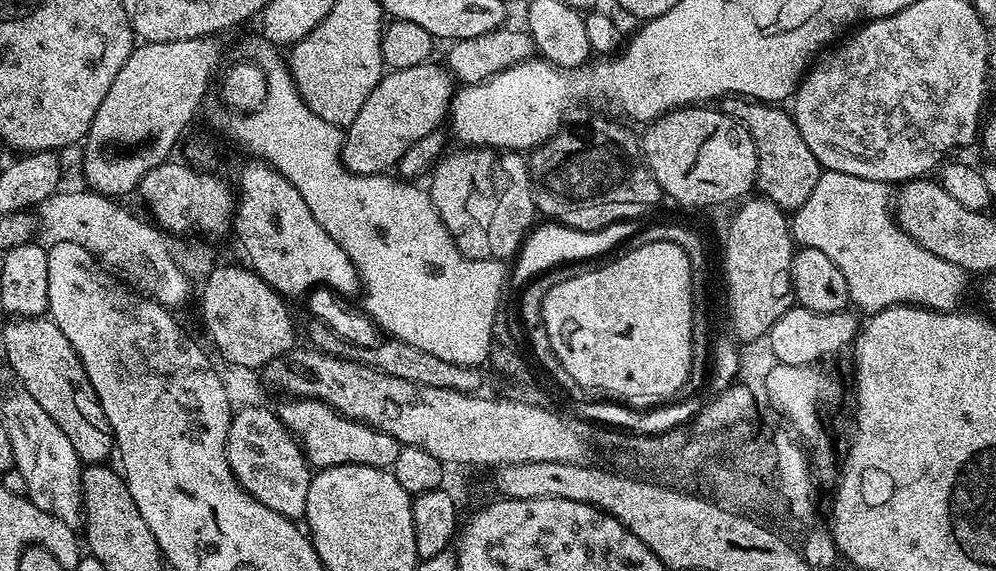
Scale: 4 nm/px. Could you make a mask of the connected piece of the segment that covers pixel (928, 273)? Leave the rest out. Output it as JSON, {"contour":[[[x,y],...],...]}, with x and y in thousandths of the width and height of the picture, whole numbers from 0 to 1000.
{"contour":[[[824,299],[821,326],[817,326],[813,347],[809,347],[809,354],[805,354],[805,361],[794,373],[793,391],[796,422],[802,433],[825,438],[825,445],[829,445],[829,452],[833,452],[833,459],[845,473],[852,527],[856,534],[860,532],[867,550],[884,546],[899,532],[918,532],[925,539],[936,539],[939,546],[954,546],[965,538],[964,524],[972,504],[973,478],[958,466],[958,459],[950,459],[950,452],[942,452],[942,445],[934,445],[930,431],[922,431],[914,410],[906,405],[894,356],[893,324],[861,312],[857,305]]]}

